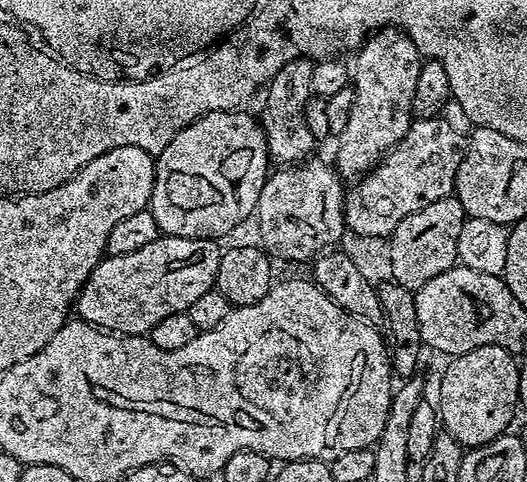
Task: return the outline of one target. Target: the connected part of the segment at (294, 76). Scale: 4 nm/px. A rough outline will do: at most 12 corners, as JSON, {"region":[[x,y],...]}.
{"region":[[291,60],[263,93],[258,119],[277,165],[303,162],[314,63]]}

